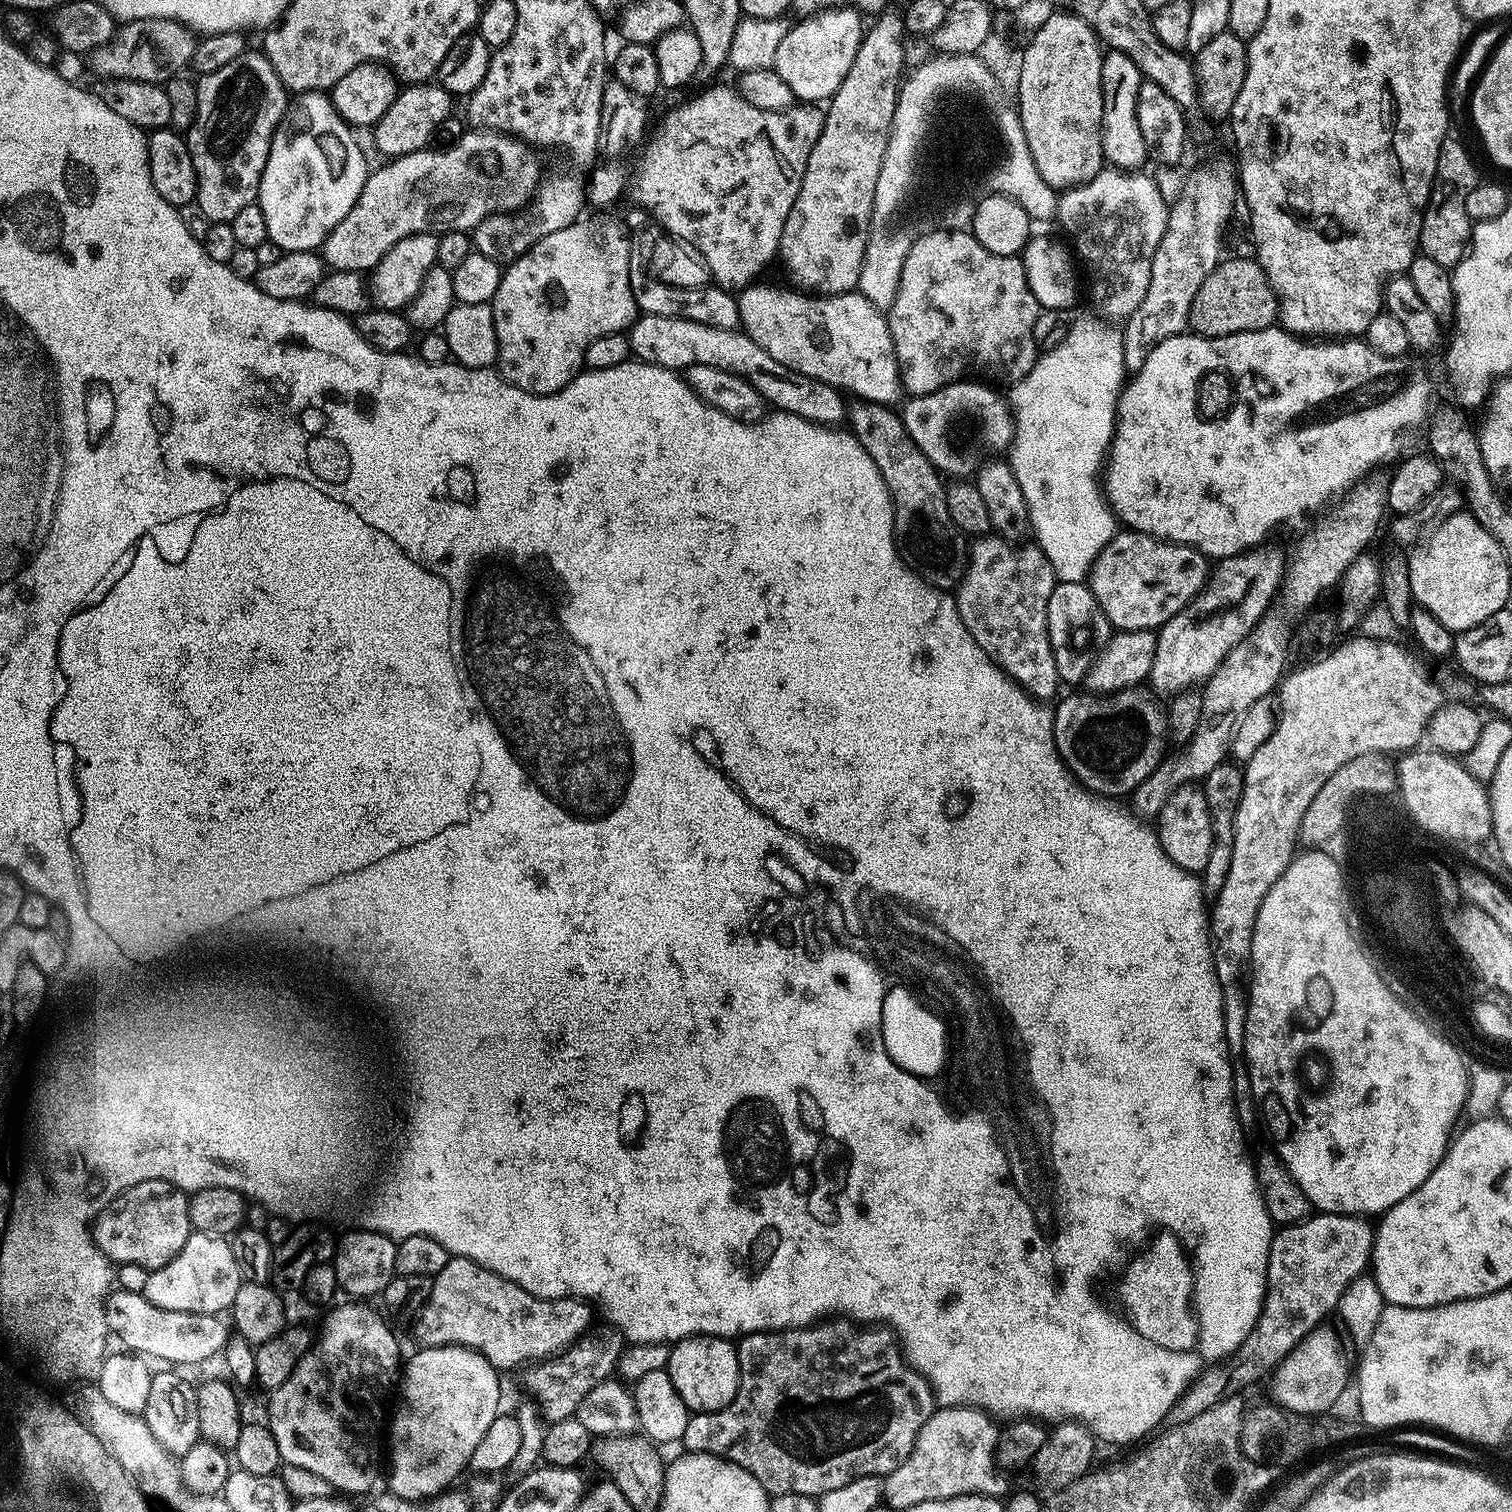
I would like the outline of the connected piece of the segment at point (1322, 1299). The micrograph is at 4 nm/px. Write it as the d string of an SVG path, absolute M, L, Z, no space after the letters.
M1336 1212L1313 1214L1301 1224L1281 1227L1272 1237L1268 1290L1252 1333L1240 1341L1231 1356L1201 1371L1192 1380L1168 1411L1167 1423L1172 1426L1186 1424L1228 1397L1240 1396L1243 1388L1258 1383L1264 1375L1265 1379L1292 1353L1294 1346L1302 1342L1302 1338L1327 1321L1324 1319L1328 1312L1341 1307L1345 1292L1369 1267L1373 1239L1374 1228L1367 1219L1339 1216Z

